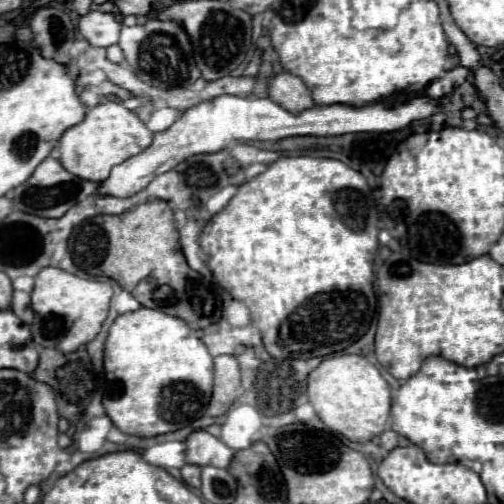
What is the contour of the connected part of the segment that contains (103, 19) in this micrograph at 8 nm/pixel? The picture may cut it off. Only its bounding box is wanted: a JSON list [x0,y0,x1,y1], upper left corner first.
[80,11,122,47]

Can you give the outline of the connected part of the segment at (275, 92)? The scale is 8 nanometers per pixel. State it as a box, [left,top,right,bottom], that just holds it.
[268,73,314,113]

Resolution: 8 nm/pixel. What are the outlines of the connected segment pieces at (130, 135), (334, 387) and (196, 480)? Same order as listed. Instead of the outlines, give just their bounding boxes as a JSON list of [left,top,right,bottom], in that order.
[[58,101,152,183],[308,355,392,441],[180,465,200,489]]

